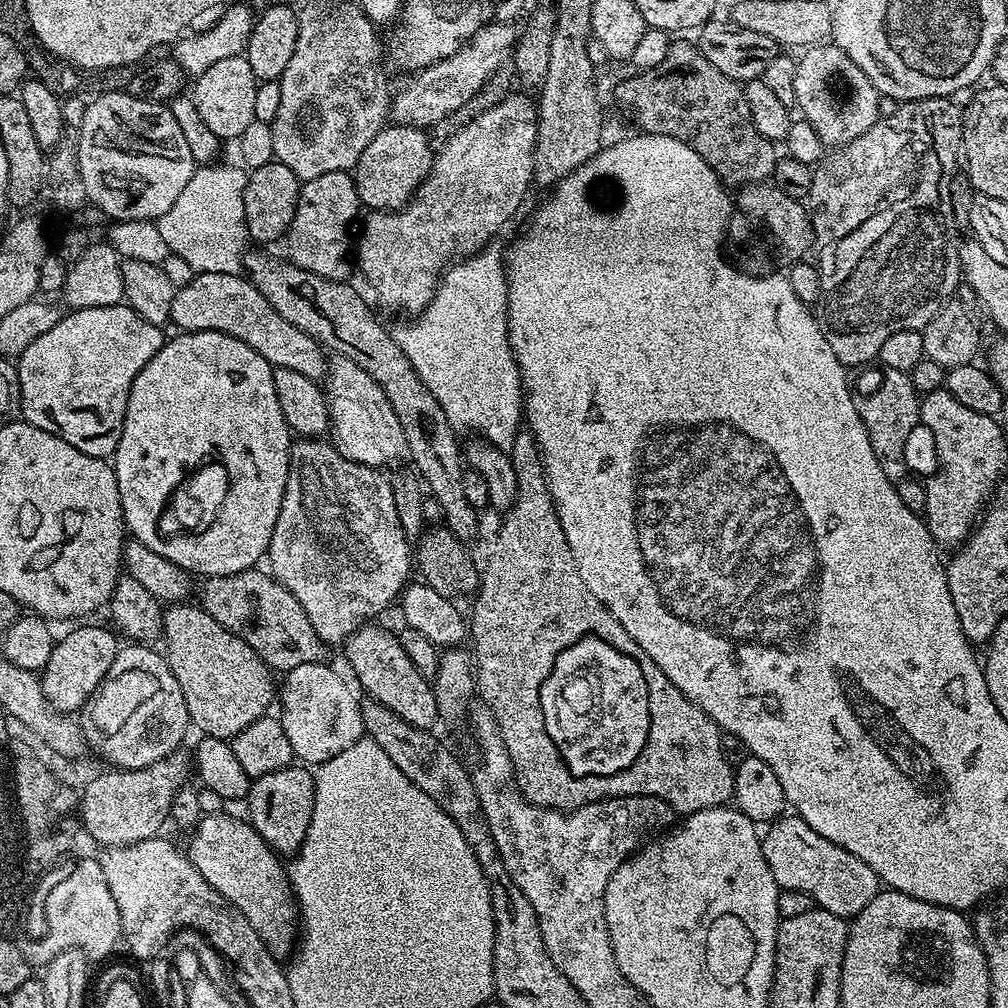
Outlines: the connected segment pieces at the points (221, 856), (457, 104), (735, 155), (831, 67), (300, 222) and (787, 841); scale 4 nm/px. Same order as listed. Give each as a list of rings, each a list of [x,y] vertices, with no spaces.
[[[227,811],[216,812],[213,816],[201,815],[200,821],[189,835],[192,837],[188,840],[188,848],[186,847],[188,860],[196,867],[198,874],[202,874],[202,878],[206,878],[206,882],[210,882],[210,886],[214,886],[214,890],[218,890],[218,894],[222,894],[228,904],[234,905],[242,918],[250,922],[250,926],[254,926],[254,934],[262,938],[273,956],[287,957],[298,944],[298,905],[285,865],[280,865],[281,857],[273,852],[272,847],[261,838],[258,830],[254,830],[247,819],[240,817],[239,820],[236,816],[228,815]]]
[[[489,22],[465,42],[461,48],[454,50],[450,58],[442,58],[429,68],[421,68],[411,77],[412,80],[401,92],[397,91],[392,98],[390,120],[392,124],[414,126],[425,130],[431,124],[440,124],[447,116],[464,108],[484,87],[488,79],[503,66],[509,63],[518,39],[518,32],[508,22]]]
[[[673,42],[670,50],[666,54],[666,58],[662,58],[662,62],[658,62],[658,66],[640,70],[636,77],[623,81],[622,87],[616,92],[616,100],[625,108],[626,111],[632,112],[632,120],[637,124],[641,133],[650,136],[669,136],[678,142],[682,142],[686,146],[690,146],[690,150],[694,150],[697,154],[715,170],[716,175],[724,181],[725,185],[747,186],[749,184],[758,184],[767,181],[769,177],[775,173],[776,161],[778,153],[776,153],[777,145],[773,141],[768,140],[762,134],[758,134],[758,126],[754,126],[754,118],[750,114],[750,106],[746,102],[746,94],[744,93],[741,81],[734,78],[726,78],[726,74],[722,74],[722,70],[716,69],[711,62],[706,62],[706,58],[701,54],[699,47],[695,43],[680,44]]]
[[[831,42],[814,44],[803,53],[804,57],[796,60],[794,74],[794,94],[796,108],[803,119],[818,130],[818,138],[822,138],[825,149],[835,150],[845,144],[854,142],[854,138],[862,138],[870,126],[880,119],[878,110],[881,95],[876,87],[846,58],[840,47]]]
[[[348,172],[322,174],[319,178],[303,181],[294,222],[288,227],[287,259],[302,270],[310,270],[310,274],[318,274],[327,280],[347,281],[348,275],[354,272],[350,259],[350,245],[354,240],[352,223],[356,220],[356,211],[361,208],[356,181]]]
[[[785,814],[763,833],[764,857],[774,874],[774,882],[782,890],[798,890],[810,894],[813,905],[845,918],[857,916],[881,891],[880,880],[850,850],[822,838],[818,830],[810,830],[802,817]]]

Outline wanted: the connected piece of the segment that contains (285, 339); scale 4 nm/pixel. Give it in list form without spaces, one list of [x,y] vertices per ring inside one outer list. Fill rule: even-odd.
[[[217,272],[193,275],[189,284],[176,289],[171,323],[177,324],[181,333],[221,332],[230,338],[238,338],[246,342],[250,350],[262,354],[273,368],[295,370],[317,382],[327,375],[328,358],[323,347],[282,318],[243,275]]]

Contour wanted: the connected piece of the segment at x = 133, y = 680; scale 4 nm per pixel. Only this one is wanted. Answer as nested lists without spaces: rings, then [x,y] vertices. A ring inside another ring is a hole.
[[[128,642],[117,651],[114,662],[110,666],[110,670],[102,678],[102,682],[94,690],[94,694],[84,703],[82,711],[78,716],[78,723],[84,733],[84,738],[89,749],[92,748],[104,760],[109,760],[111,767],[116,770],[127,770],[129,768],[145,768],[154,762],[163,760],[165,756],[173,755],[177,751],[176,748],[184,740],[184,735],[190,732],[190,721],[188,719],[188,711],[186,710],[186,698],[182,698],[182,689],[178,687],[178,678],[174,678],[174,674],[170,670],[167,659],[159,651],[155,652],[155,647],[145,646],[140,642]]]

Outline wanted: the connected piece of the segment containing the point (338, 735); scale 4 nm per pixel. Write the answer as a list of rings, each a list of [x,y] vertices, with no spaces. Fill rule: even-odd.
[[[324,662],[308,663],[285,673],[283,680],[278,698],[282,702],[280,721],[293,755],[301,763],[319,766],[363,739],[361,701],[338,671]]]

